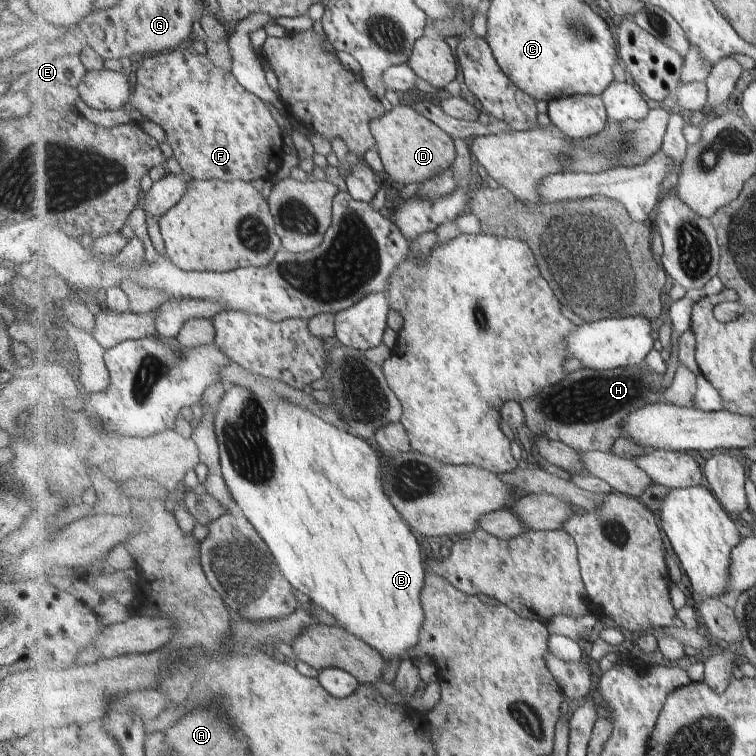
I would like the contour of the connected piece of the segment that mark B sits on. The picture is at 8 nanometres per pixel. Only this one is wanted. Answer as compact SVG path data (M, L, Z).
M233 386L231 390L226 388L226 393L215 410L214 431L220 448L220 473L226 479L238 511L243 513L258 530L271 550L276 564L283 566L282 570L286 577L300 590L302 597L333 614L334 618L337 616L335 619L343 622L341 624L343 628L375 647L388 662L388 666L389 660L393 658L400 658L401 661L409 658L410 650L420 642L422 624L425 622L425 610L422 605L422 590L425 586L423 554L421 554L419 539L411 532L410 524L387 496L382 481L382 466L387 462L387 458L377 452L374 441L340 429L337 425L333 426L326 420L321 420L317 414L291 404L287 400L283 402L261 400L253 392L241 386Z

